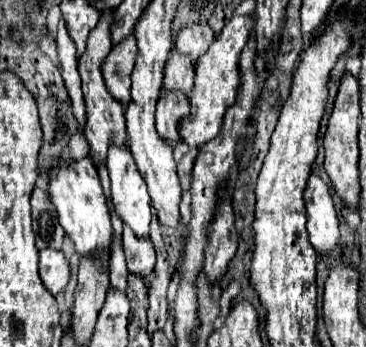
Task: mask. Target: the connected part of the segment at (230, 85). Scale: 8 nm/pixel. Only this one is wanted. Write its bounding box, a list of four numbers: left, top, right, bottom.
[178,17,254,147]

